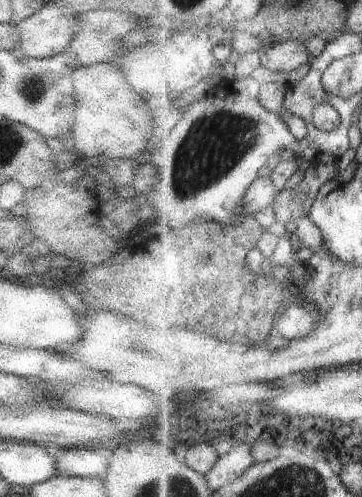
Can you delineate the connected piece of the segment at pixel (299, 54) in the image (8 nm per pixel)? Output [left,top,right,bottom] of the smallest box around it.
[261,40,313,73]

